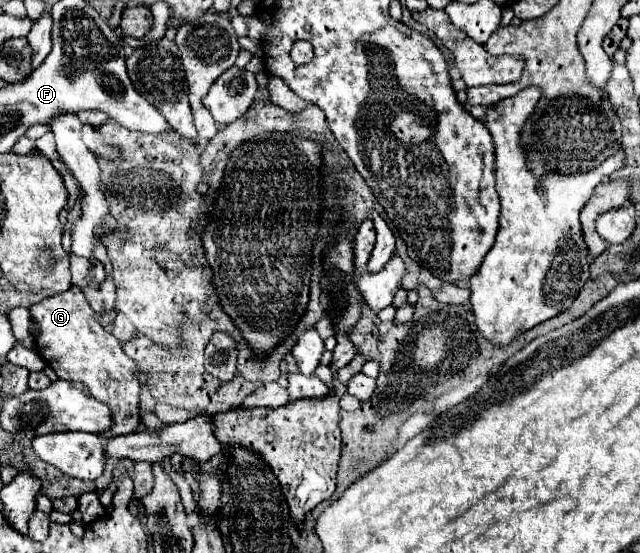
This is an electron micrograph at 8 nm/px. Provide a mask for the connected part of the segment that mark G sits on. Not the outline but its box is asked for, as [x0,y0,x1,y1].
[30,285,142,439]

